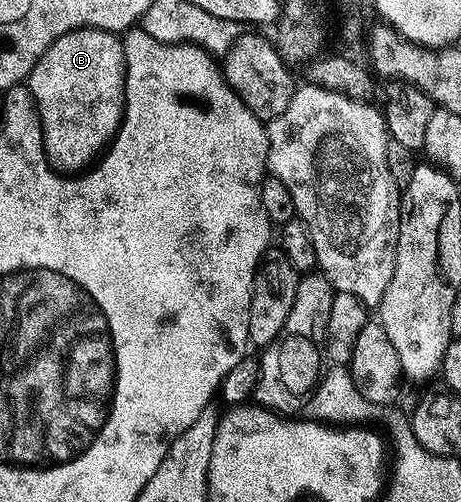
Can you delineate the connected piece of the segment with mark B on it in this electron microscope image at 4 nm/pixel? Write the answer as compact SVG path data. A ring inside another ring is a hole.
M74 29L60 36L40 56L27 78L26 87L41 121L47 161L59 172L74 174L83 171L113 139L122 122L126 101L125 43L115 31Z

